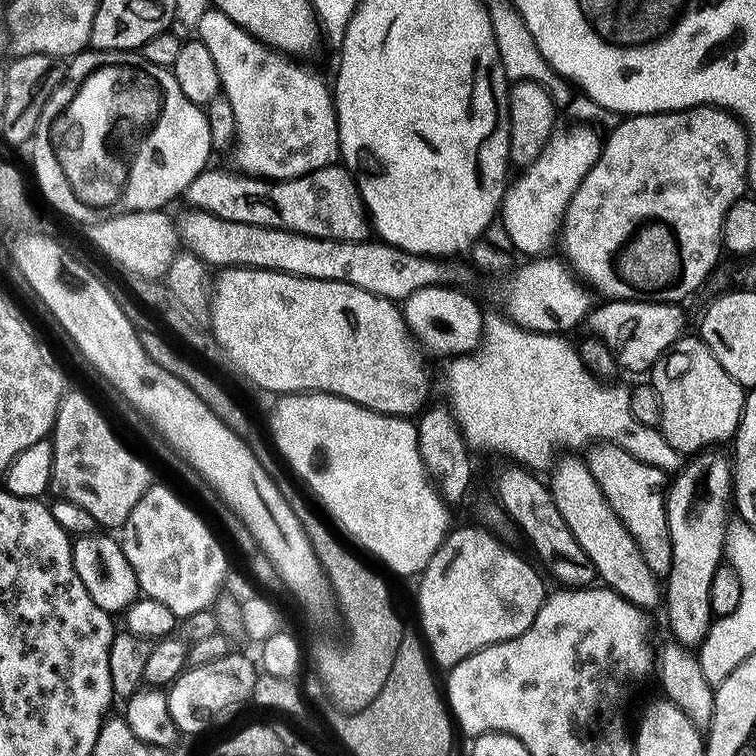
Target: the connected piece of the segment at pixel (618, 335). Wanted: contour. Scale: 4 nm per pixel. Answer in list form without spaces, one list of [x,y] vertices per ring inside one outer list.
[[[608,300],[601,308],[591,309],[591,331],[618,354],[621,369],[647,373],[685,331],[684,312],[680,308],[683,307],[679,303],[664,304],[660,300]]]

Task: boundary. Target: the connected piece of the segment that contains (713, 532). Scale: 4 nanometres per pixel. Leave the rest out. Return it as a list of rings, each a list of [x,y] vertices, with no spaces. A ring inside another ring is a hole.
[[[705,450],[675,473],[667,489],[666,518],[670,530],[672,561],[662,588],[662,609],[668,615],[671,639],[689,650],[703,643],[713,623],[710,582],[724,560],[724,535],[730,523],[733,465],[720,450]]]

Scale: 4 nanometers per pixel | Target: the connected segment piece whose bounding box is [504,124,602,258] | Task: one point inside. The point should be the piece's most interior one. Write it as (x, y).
(534, 210)

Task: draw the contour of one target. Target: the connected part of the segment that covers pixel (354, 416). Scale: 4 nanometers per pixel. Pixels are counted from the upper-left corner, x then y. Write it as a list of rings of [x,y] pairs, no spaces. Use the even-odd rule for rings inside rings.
[[[289,392],[281,395],[280,400],[272,408],[272,436],[276,439],[276,448],[288,459],[288,464],[312,487],[312,492],[324,503],[324,508],[340,523],[340,528],[348,536],[360,540],[360,544],[372,556],[377,556],[386,567],[400,576],[412,576],[424,571],[428,567],[430,558],[438,550],[438,546],[450,531],[448,524],[449,505],[438,491],[437,485],[430,479],[419,454],[417,425],[411,419],[403,416],[387,416],[381,412],[370,410],[361,404],[350,402],[341,396],[331,396],[328,392]]]

